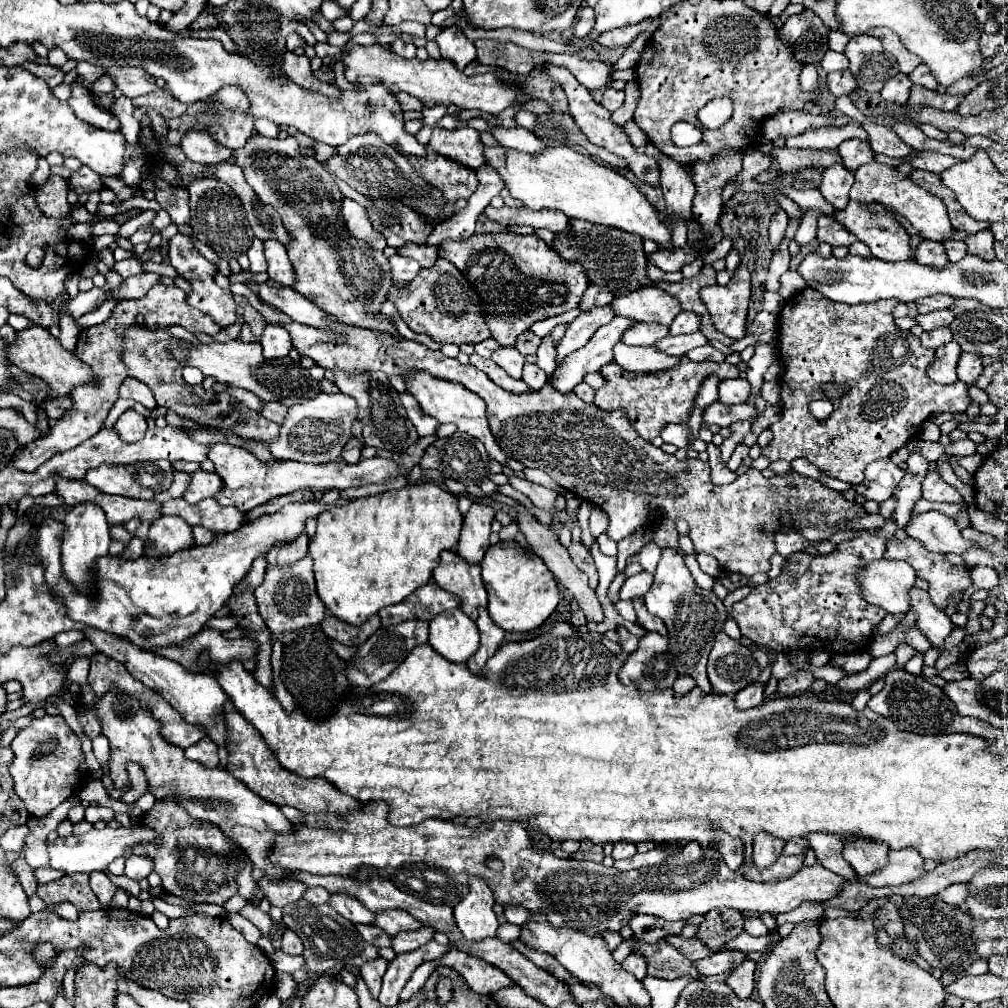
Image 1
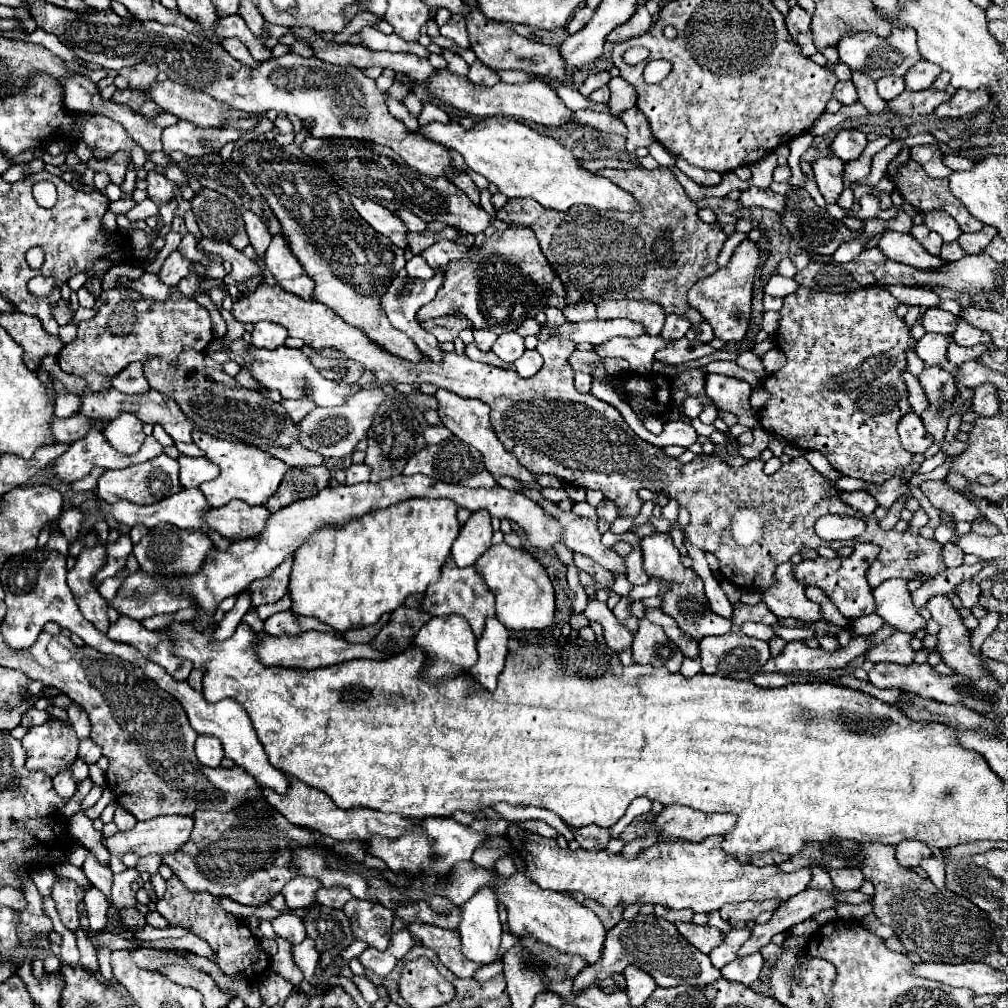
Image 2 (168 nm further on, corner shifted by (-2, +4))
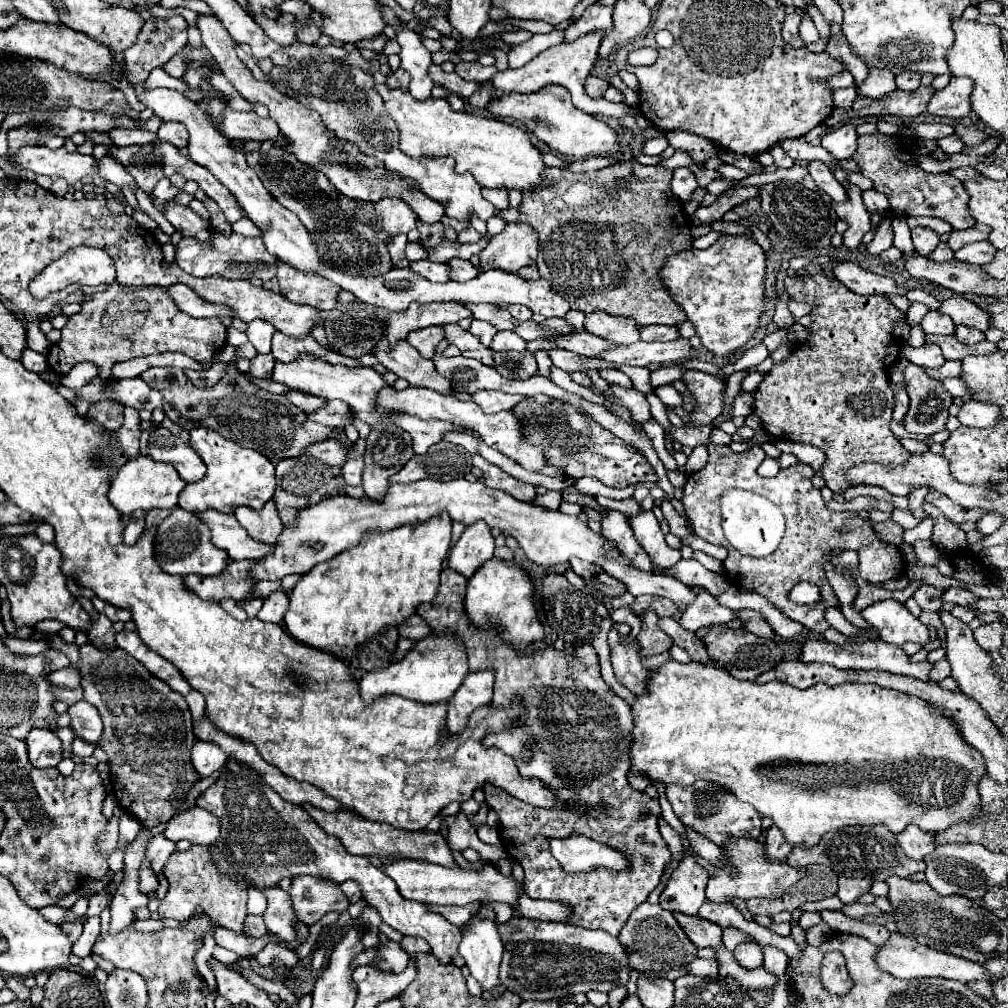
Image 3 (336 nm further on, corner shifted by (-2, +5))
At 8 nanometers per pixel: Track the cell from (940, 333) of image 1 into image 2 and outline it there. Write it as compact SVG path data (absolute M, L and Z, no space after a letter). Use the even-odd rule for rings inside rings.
M925 333L919 341L917 341L917 355L925 361L925 365L939 365L945 367L951 375L957 373L957 367L953 367L953 363L947 361L945 353L949 347L949 337L941 335L941 333Z

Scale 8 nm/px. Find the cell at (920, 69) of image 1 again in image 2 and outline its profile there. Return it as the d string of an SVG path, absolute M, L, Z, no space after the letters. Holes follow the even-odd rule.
M917 61L905 75L907 89L911 89L911 91L929 89L933 85L933 81L939 77L939 73L941 73L941 67L929 63L929 61Z

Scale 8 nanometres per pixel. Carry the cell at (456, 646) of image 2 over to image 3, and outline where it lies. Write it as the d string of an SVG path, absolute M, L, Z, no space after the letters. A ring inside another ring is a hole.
M427 636L415 644L415 648L401 660L389 664L389 668L381 672L365 672L359 680L359 694L365 706L371 706L377 698L395 694L401 698L409 698L421 704L437 704L451 700L451 696L461 686L463 678L467 676L467 658L465 648L451 636Z

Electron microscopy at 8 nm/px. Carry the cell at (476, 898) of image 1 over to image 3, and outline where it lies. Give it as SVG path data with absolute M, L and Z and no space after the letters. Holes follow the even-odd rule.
M473 916L469 932L463 934L459 944L459 954L465 958L471 976L481 984L483 992L495 990L501 984L499 964L503 956L503 942L495 920L479 920Z

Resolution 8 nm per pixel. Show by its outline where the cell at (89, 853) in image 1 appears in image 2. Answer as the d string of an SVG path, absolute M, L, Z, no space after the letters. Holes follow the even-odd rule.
M171 815L151 821L139 821L129 831L117 831L115 835L103 839L105 849L123 857L127 853L149 855L149 853L167 853L183 847L189 841L193 829L193 819L183 815Z

